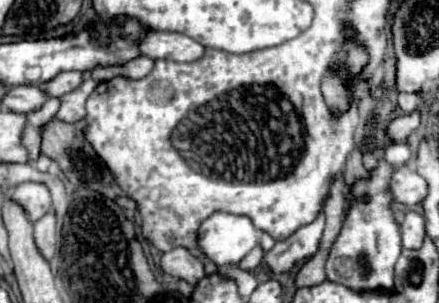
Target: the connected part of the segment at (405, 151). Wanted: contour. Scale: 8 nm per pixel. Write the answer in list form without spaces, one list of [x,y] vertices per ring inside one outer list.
[[[393,144],[387,148],[387,162],[395,164],[395,166],[401,166],[409,160],[411,156],[411,148],[409,144]]]

